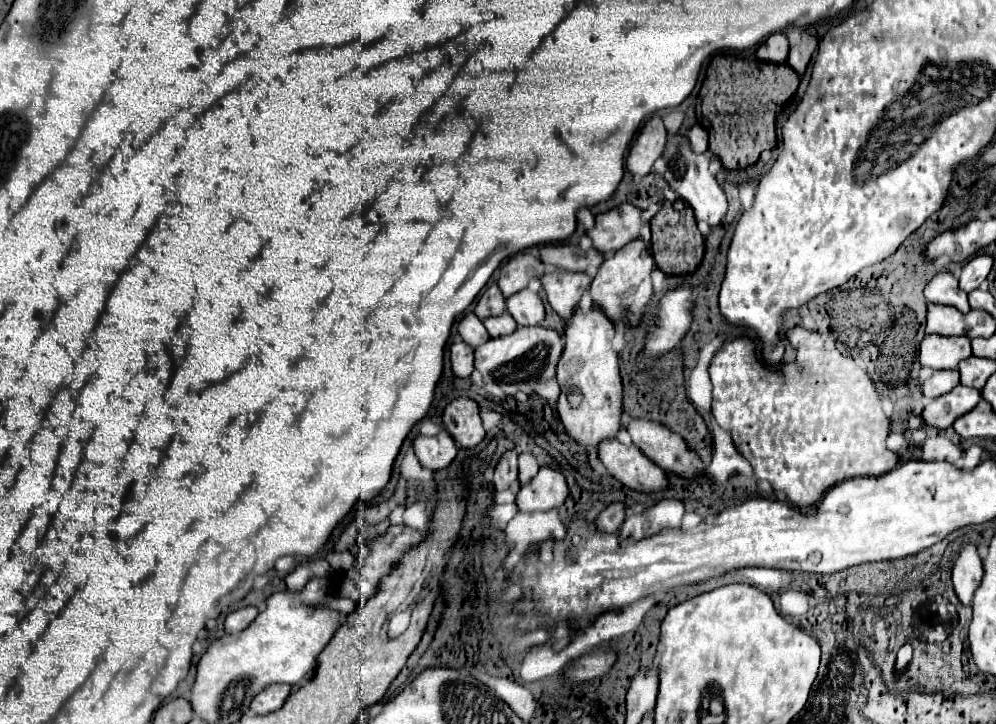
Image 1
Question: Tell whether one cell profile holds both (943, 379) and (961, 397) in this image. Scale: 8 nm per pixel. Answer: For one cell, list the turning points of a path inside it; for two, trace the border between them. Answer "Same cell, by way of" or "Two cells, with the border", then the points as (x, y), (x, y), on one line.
Two cells, with the border (929, 400), (940, 398), (941, 396), (944, 396), (945, 394), (952, 392), (953, 388), (956, 388), (960, 383)

